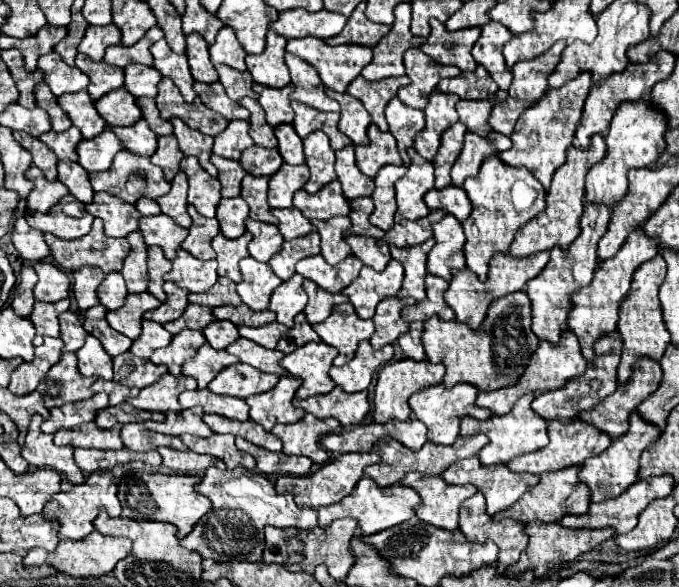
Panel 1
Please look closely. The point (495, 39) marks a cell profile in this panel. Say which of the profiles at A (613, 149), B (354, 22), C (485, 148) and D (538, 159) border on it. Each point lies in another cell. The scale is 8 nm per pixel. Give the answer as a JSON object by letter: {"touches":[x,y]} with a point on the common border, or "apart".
{"A":"apart","B":"apart","C":"apart","D":"apart"}

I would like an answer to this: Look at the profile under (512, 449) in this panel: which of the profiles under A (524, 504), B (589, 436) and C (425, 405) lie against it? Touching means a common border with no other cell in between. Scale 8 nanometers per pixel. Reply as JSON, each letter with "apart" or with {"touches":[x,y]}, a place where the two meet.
{"A":"apart","B":{"touches":[537,448]},"C":{"touches":[474,418]}}

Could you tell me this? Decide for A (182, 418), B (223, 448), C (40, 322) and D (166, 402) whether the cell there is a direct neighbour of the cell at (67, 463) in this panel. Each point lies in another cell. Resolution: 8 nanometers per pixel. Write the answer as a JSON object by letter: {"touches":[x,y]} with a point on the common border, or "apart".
{"A":"apart","B":"apart","C":"apart","D":"apart"}

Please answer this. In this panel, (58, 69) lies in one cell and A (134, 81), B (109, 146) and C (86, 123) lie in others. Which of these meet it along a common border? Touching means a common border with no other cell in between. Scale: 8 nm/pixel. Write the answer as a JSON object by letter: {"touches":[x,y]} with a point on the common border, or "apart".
{"A":"apart","B":"apart","C":{"touches":[71,92]}}

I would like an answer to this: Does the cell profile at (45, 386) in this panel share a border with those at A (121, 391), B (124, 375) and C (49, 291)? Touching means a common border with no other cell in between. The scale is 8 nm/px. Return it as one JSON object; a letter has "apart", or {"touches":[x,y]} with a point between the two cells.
{"A":{"touches":[92,384]},"B":"apart","C":"apart"}

